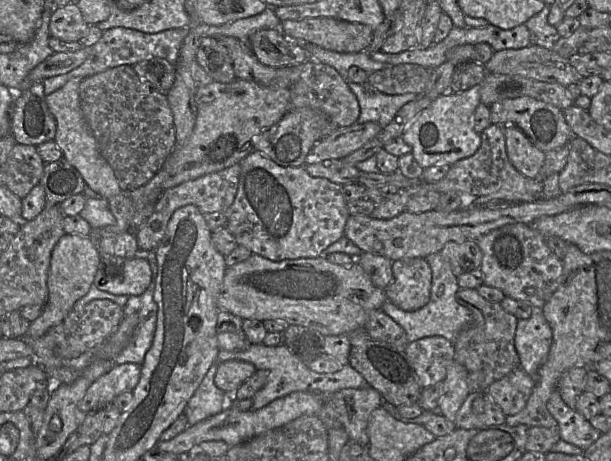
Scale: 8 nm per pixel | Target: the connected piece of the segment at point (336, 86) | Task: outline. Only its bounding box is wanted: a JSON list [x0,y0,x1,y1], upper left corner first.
[212,36,360,129]

